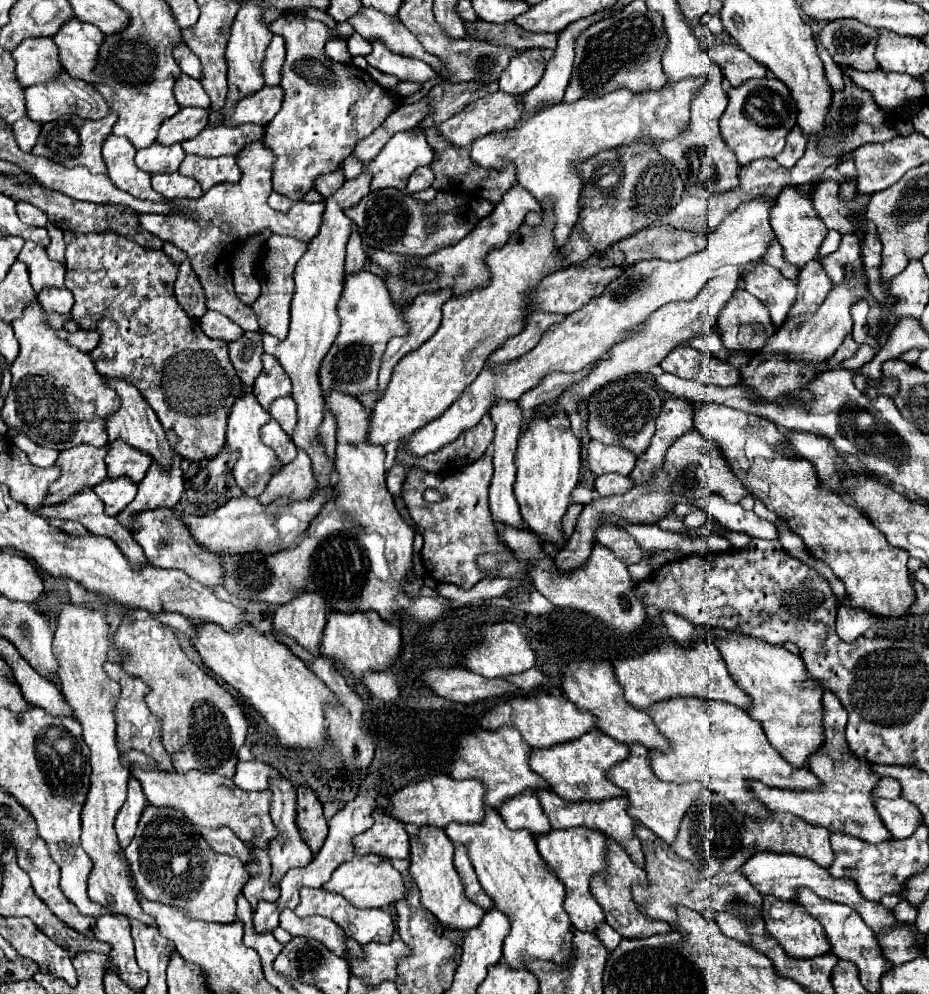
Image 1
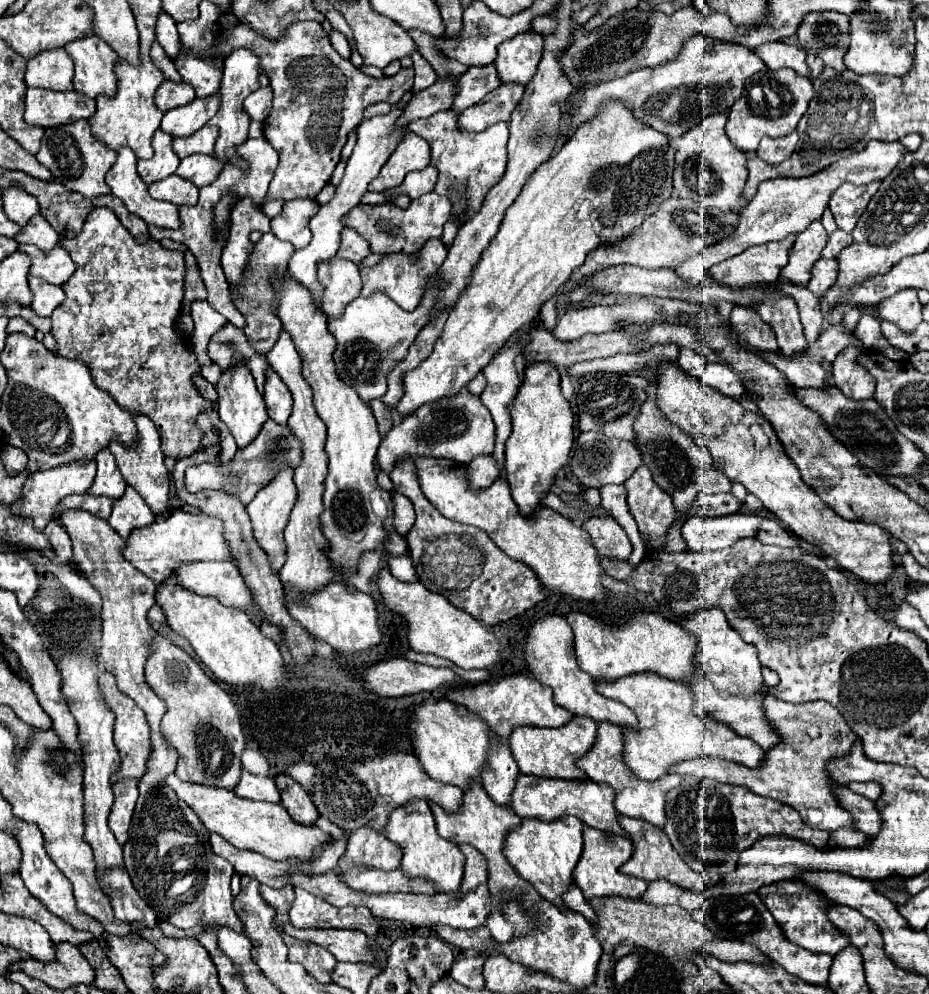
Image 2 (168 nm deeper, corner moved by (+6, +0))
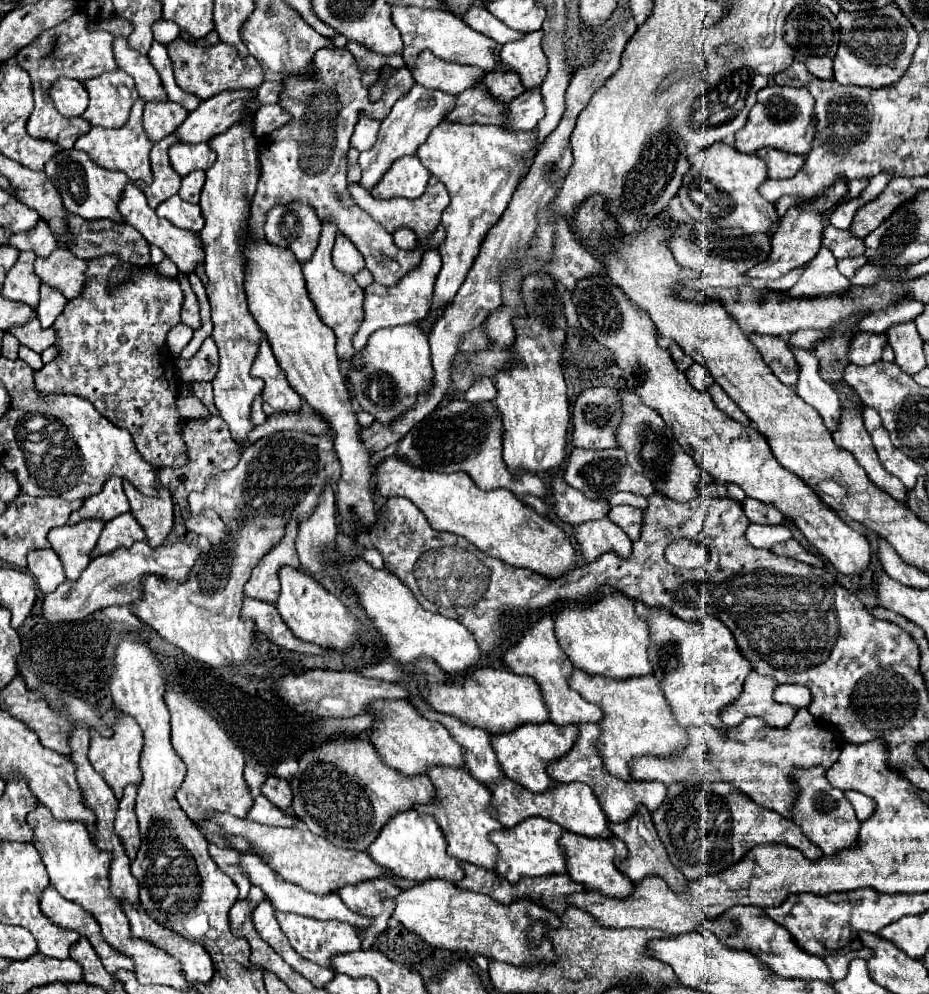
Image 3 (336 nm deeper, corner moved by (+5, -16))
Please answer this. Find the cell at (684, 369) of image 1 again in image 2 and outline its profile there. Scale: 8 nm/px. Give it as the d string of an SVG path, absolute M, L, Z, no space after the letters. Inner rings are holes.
M682 348L676 362L680 368L684 368L684 372L688 372L694 378L700 378L704 372L704 366L706 366L706 358L702 354L694 352L692 348Z

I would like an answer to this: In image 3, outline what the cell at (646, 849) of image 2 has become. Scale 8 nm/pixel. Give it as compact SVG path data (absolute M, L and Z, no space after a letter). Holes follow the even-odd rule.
M639 806L636 812L640 814L634 814L633 818L629 818L627 822L621 822L621 824L609 822L611 832L613 832L619 840L623 840L623 842L627 844L627 850L629 850L629 856L627 856L623 862L617 864L619 872L625 874L633 884L639 884L645 876L659 876L659 878L663 878L663 880L667 882L667 886L669 886L673 892L685 894L685 892L687 892L687 880L685 880L685 876L669 862L669 856L667 856L667 852L665 852L664 844L659 840L651 814L648 813L649 811L644 806Z

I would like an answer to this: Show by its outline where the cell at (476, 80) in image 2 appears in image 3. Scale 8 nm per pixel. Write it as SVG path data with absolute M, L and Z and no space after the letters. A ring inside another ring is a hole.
M489 72L483 78L483 86L489 92L489 96L495 98L497 102L509 102L515 96L525 92L525 88L521 88L521 80L515 72Z

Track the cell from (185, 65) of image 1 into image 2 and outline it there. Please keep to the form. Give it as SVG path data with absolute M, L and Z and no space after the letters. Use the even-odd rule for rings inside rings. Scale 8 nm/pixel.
M164 10L160 12L158 22L156 22L156 40L162 44L162 48L168 52L168 56L172 60L178 56L180 38L178 38L178 32L176 32L176 22Z

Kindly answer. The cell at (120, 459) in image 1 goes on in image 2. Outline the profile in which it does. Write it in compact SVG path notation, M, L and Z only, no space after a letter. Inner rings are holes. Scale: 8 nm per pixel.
M108 448L96 454L96 466L98 466L98 472L96 472L94 484L90 486L88 494L108 496L108 498L114 498L114 500L120 498L128 484L122 480L122 474L116 466L116 460L110 454Z

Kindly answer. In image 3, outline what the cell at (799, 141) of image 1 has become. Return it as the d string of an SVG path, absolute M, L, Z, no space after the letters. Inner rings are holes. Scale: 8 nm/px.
M763 148L757 152L759 158L765 160L769 168L769 178L791 178L803 166L803 156L793 156L789 152Z

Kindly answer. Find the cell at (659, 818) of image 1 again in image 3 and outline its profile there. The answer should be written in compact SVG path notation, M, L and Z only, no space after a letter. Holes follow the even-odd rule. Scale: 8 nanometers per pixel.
M581 724L581 738L577 740L577 748L573 748L565 758L549 764L549 776L555 782L583 782L593 788L597 798L601 800L601 808L605 810L611 822L625 822L635 814L635 806L645 806L651 814L661 806L667 796L667 786L661 782L639 782L639 780L617 780L603 766L603 756L597 750L599 740L599 724Z

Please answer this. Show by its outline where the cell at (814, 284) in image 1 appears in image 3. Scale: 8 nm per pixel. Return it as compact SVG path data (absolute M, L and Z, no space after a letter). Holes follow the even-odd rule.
M855 256L855 258L845 258L837 262L839 272L845 272L845 278L851 280L851 276L855 276L857 268L861 268L865 264L865 256Z

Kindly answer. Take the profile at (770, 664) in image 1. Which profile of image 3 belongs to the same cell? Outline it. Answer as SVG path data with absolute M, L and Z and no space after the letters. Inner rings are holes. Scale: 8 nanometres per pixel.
M649 610L651 616L647 618L649 630L651 630L651 638L653 644L649 648L649 658L653 662L653 674L659 680L665 698L675 714L675 720L679 726L703 726L709 724L713 728L717 728L719 732L727 732L727 726L721 722L721 710L727 708L729 704L733 704L733 700L737 700L737 696L741 696L741 688L747 680L747 676L753 672L753 664L741 654L741 650L737 648L737 642L731 634L731 630L717 618L713 616L705 616L697 622L683 622L677 620L675 616L669 616L669 612L665 610Z

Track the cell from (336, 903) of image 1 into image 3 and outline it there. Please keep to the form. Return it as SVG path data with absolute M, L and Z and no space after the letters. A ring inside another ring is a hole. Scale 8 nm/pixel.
M277 912L277 920L285 932L285 936L289 938L291 946L307 960L329 966L329 958L333 954L339 952L355 952L361 950L361 938L357 928L353 928L351 924L343 924L337 920L315 920L315 918L307 918L301 914L287 914L287 912Z

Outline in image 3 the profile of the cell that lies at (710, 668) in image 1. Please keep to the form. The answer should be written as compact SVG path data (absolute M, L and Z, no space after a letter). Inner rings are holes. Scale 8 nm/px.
M615 592L601 598L591 608L565 608L555 616L555 636L573 660L575 668L589 676L605 676L613 680L627 680L653 674L649 662L649 626L633 610L633 602Z

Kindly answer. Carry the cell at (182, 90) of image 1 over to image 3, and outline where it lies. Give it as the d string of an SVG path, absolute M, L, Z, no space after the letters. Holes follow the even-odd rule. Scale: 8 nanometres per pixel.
M161 100L161 102L147 102L143 112L143 126L145 132L149 132L149 138L153 142L159 142L161 138L173 134L173 130L185 120L189 112L175 102Z

